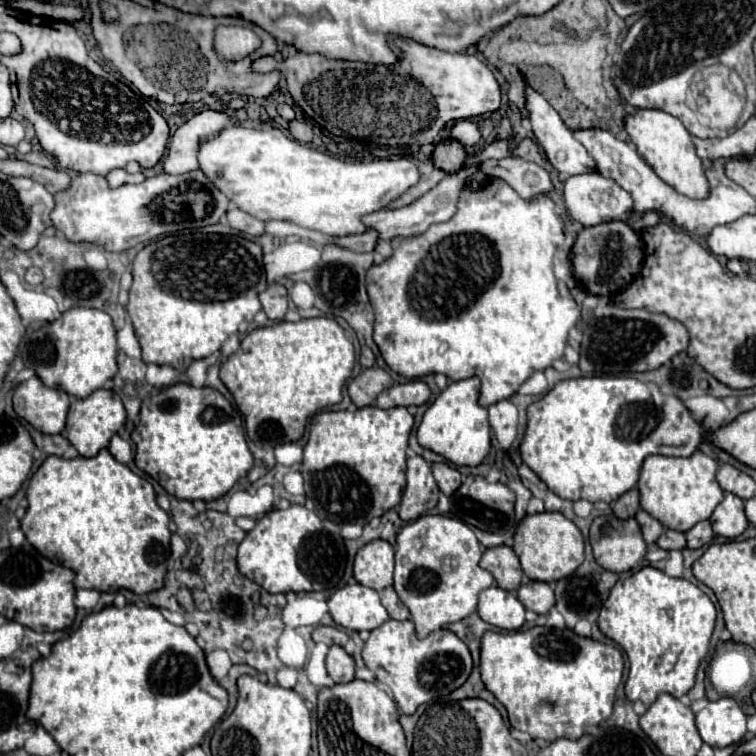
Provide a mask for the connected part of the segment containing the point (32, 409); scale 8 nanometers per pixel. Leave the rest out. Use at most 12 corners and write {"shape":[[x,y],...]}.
{"shape":[[39,377],[17,385],[13,409],[43,433],[61,433],[69,395]]}

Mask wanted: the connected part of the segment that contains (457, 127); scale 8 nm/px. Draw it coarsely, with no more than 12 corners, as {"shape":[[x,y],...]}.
{"shape":[[455,121],[449,135],[461,145],[477,145],[477,123]]}

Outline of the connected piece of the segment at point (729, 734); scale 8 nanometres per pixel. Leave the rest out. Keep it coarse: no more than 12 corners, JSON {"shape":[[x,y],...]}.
{"shape":[[731,697],[697,713],[701,739],[711,747],[739,743],[745,713]]}

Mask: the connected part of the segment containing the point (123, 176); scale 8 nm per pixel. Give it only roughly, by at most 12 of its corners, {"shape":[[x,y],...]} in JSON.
{"shape":[[115,169],[107,175],[111,187],[143,183],[147,175]]}

